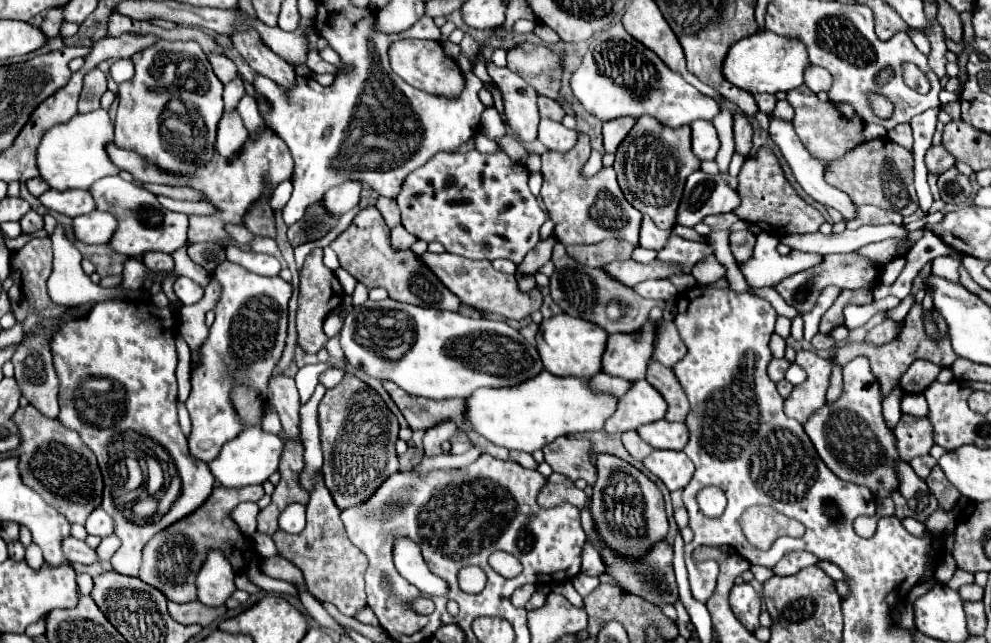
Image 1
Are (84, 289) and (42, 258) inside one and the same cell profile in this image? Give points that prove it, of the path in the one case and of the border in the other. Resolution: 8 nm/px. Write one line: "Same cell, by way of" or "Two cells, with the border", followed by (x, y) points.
Two cells, with the border (49, 237), (53, 245), (53, 269), (47, 280), (47, 294), (50, 301), (55, 303), (55, 306), (70, 309)

